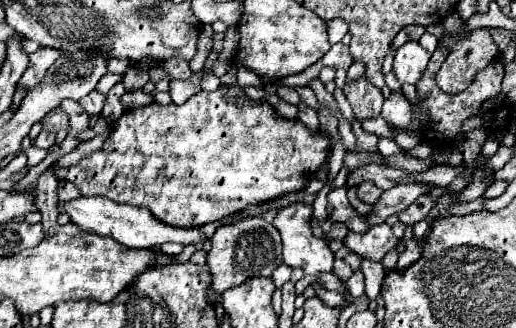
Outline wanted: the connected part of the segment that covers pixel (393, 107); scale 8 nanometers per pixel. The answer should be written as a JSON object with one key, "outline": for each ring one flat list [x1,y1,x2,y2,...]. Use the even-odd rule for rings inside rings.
{"outline":[[392,91,390,97,384,101,384,109,382,109,380,117,384,121,388,121,390,125,396,125,396,127,410,125,410,117,412,117,410,101,402,93]]}

